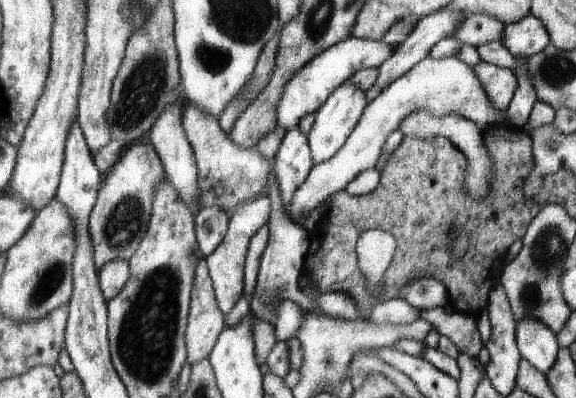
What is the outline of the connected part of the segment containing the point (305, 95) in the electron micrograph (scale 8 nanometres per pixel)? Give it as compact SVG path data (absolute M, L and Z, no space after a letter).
M346 39L326 48L310 58L310 60L284 84L282 98L276 108L276 126L284 128L288 132L290 128L298 126L300 120L310 113L318 112L318 108L326 102L326 99L342 82L349 80L350 75L362 69L378 68L385 60L388 60L397 50L392 52L394 45L388 46L382 40L371 41L370 39Z

